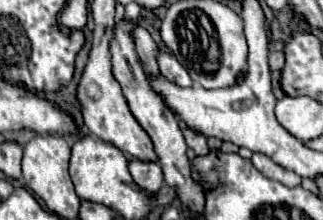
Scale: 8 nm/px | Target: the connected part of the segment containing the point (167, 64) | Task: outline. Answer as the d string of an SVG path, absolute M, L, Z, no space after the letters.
M158 51L158 67L160 67L160 73L166 79L174 81L176 85L180 85L180 87L190 87L192 85L190 75L186 73L186 69L178 63L178 59L172 53Z

